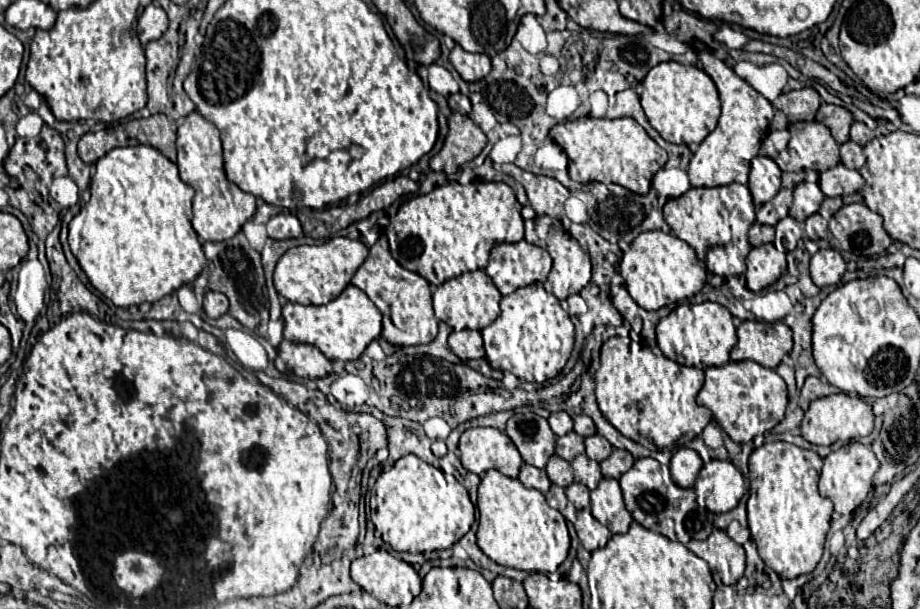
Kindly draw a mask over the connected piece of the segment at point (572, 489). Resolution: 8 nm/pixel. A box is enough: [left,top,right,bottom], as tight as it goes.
[565,483,589,509]

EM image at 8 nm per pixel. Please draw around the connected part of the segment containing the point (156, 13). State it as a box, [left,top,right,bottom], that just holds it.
[137,3,167,45]

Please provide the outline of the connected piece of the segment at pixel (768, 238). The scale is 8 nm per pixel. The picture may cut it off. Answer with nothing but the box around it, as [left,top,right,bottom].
[749,223,775,247]

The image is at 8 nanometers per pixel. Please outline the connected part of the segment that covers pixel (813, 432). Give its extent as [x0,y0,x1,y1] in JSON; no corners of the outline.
[801,393,873,445]

